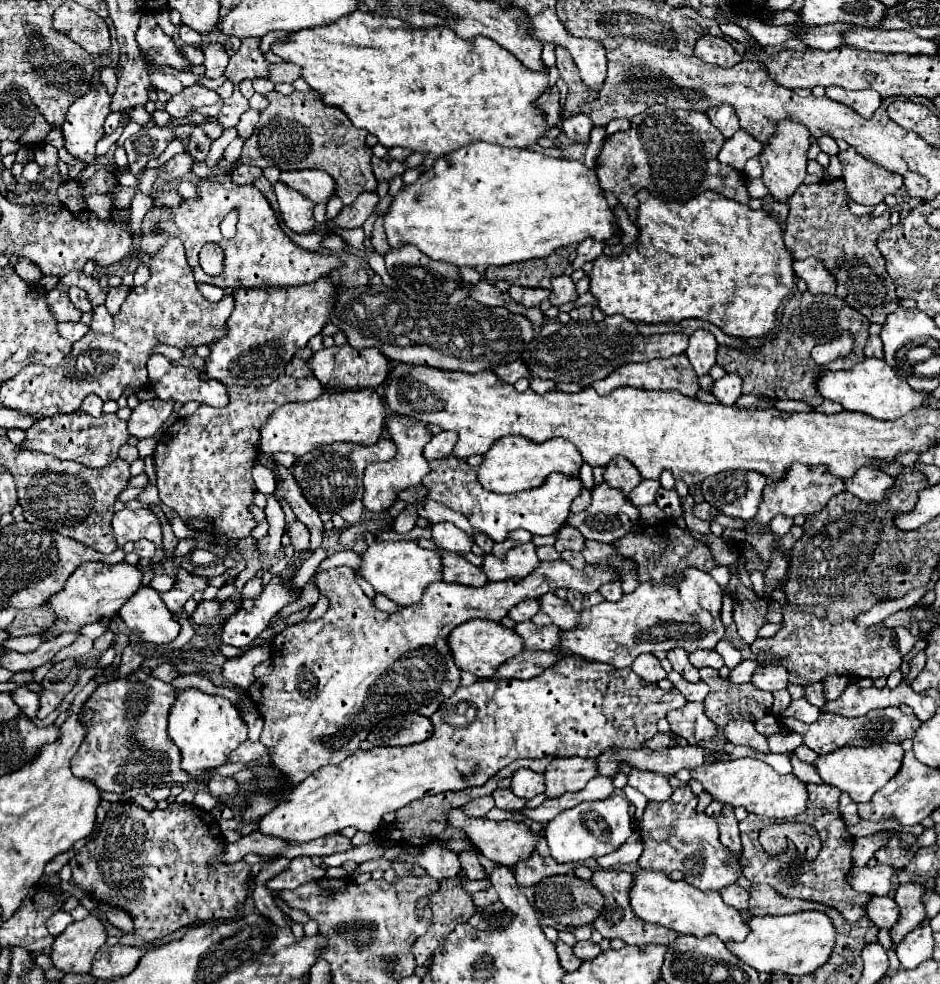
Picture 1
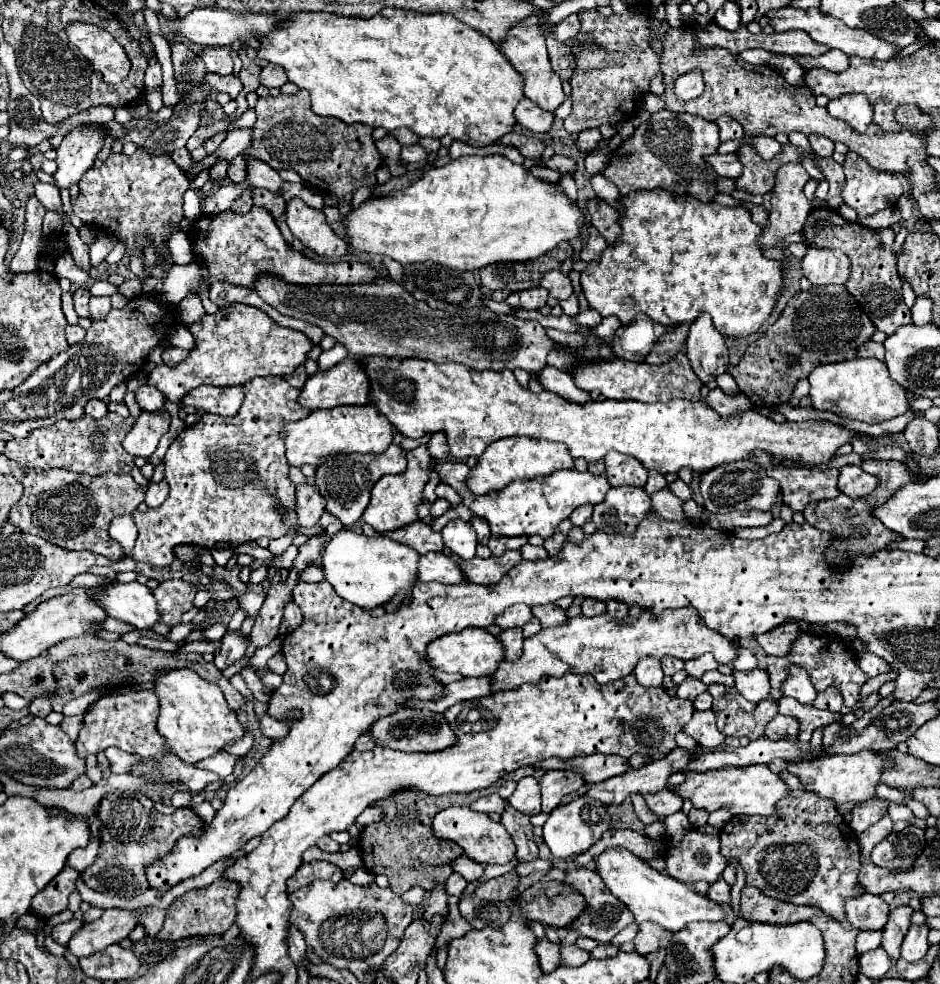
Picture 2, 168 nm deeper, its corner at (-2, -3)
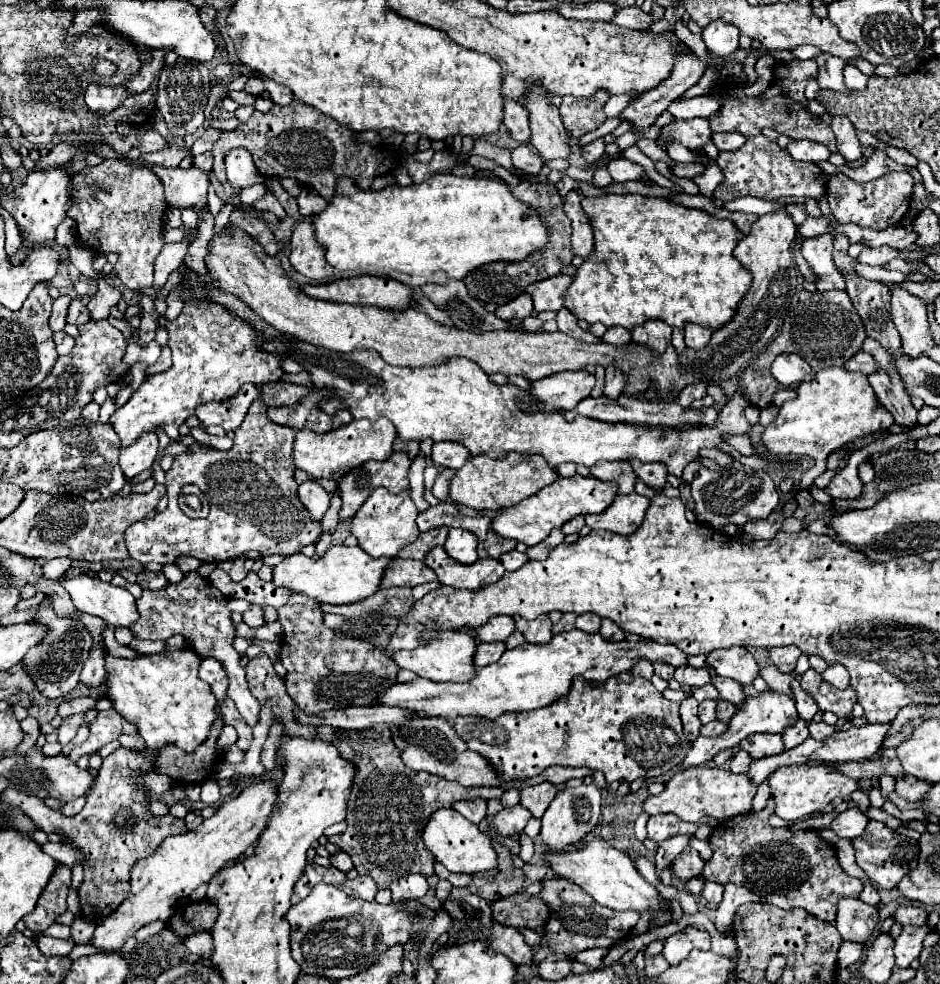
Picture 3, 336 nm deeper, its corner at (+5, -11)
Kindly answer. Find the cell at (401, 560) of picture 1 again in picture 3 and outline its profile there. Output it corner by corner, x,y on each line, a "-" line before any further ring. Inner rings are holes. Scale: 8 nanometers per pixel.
333,545
317,561
313,561
301,553
285,557
273,569
273,583
279,587
289,587
295,593
305,593
321,603
349,605
349,603
363,601
381,589
381,579
383,579
383,573
389,563
391,563
391,559
387,559
387,557
373,559
359,545
355,545
355,547

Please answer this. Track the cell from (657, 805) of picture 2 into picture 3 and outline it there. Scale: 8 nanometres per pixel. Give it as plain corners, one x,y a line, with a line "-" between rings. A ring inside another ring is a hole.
651,815
647,821
647,833
649,839
659,843
665,841
673,835
691,835
695,833
697,825
695,823
685,823
681,819
677,819
677,815

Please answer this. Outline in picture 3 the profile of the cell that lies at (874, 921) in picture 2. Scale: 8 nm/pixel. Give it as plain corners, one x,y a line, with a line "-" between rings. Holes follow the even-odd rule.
841,899
837,903
837,931
845,941
867,943
879,923
879,913
873,905
861,899

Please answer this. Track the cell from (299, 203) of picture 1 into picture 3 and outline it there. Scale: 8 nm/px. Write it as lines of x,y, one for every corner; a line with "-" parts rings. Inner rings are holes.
311,221
295,223
289,261
301,275
313,281
329,281
333,277
333,267
325,259
325,247
317,241

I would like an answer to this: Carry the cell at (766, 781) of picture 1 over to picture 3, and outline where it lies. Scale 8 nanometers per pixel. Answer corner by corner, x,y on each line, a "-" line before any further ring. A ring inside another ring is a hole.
691,767
673,775
665,783
665,791
661,795
647,797
643,803
643,811
649,815
675,813
679,819
689,823
697,823
703,817
725,821
749,813
755,793
757,785
747,775
735,775
721,767

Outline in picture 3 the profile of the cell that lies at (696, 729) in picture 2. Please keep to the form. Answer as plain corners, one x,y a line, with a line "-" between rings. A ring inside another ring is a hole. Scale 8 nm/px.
711,721
711,723
707,723
707,725
701,727
701,735
705,735
705,737
717,737
717,735
721,735
725,731
725,727
727,727
725,723

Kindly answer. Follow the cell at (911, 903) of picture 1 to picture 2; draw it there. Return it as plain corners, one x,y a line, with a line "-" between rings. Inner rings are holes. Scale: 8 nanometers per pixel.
908,905
896,907
888,917
888,923
884,925
880,947
884,947
884,951
894,961
900,957
900,943
910,927
910,915
912,915
912,909

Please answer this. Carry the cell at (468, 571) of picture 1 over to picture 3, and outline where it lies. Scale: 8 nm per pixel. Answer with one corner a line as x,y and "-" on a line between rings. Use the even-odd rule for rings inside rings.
395,557
393,563
389,563
389,571
385,571
381,587
417,587
421,583
431,583
431,581
439,579
429,567
425,567
423,561

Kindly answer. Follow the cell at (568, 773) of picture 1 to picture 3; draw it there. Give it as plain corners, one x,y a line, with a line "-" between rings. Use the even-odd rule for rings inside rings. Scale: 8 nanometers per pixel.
551,783
525,787
525,789
521,789
521,805
527,807
533,813
533,817
539,819
547,811
547,807
555,799
555,795
557,795
557,787

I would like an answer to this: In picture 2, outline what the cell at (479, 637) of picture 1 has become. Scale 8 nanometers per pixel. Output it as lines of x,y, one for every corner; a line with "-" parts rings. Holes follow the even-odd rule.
466,627
460,633
448,633
428,643
428,663
432,663
434,669
446,673
460,673
464,677
492,675
502,659
504,659
502,643
486,629
478,629
478,627

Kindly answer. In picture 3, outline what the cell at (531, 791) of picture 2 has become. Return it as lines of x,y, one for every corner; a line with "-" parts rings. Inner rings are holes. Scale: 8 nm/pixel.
517,803
515,807
509,807
509,809
503,809
497,817
493,819
483,819
483,823
479,823
479,829
483,833
495,829
497,833
505,835
505,837
511,837
513,833
521,833
523,827
527,825
527,821
531,819
531,813
521,805

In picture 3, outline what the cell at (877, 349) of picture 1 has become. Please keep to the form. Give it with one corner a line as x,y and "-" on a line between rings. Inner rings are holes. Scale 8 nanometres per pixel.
859,351
857,355
853,355
853,359
849,359
849,363
845,363
845,369
869,375
869,373
875,373
879,369
879,363
873,359
873,355

